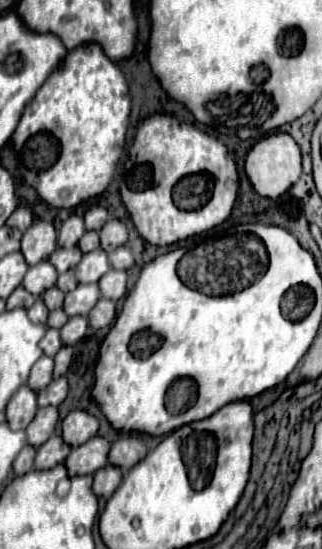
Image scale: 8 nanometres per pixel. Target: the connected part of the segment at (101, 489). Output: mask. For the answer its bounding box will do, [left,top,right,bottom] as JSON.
[92,466,122,498]

